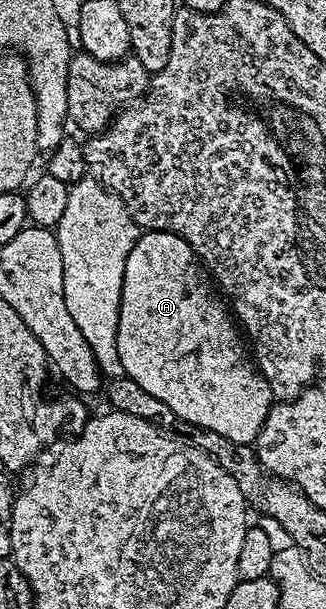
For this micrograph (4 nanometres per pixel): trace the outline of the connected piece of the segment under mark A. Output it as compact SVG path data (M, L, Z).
M145 231L138 236L135 247L131 247L131 255L127 255L127 267L123 271L123 291L121 292L121 310L119 311L119 327L117 328L117 346L119 347L119 359L125 368L125 376L130 377L147 395L155 399L161 399L171 407L171 411L177 416L177 419L187 423L198 425L207 431L218 432L219 435L226 436L236 444L245 444L252 446L256 442L259 431L267 419L271 406L275 398L273 392L269 390L269 384L265 382L265 376L257 368L242 334L239 332L238 322L234 314L227 308L226 302L213 294L215 290L214 282L207 272L206 266L202 264L192 247L183 239L179 239L173 233L154 233Z

